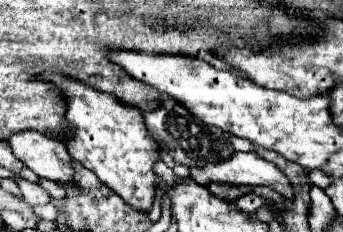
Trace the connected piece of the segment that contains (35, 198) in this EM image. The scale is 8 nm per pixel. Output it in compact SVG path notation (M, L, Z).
M17 178L17 184L23 192L23 200L31 206L37 206L37 204L47 204L51 202L51 196L47 190L43 190L39 184L33 184L33 182L27 182L23 178Z

